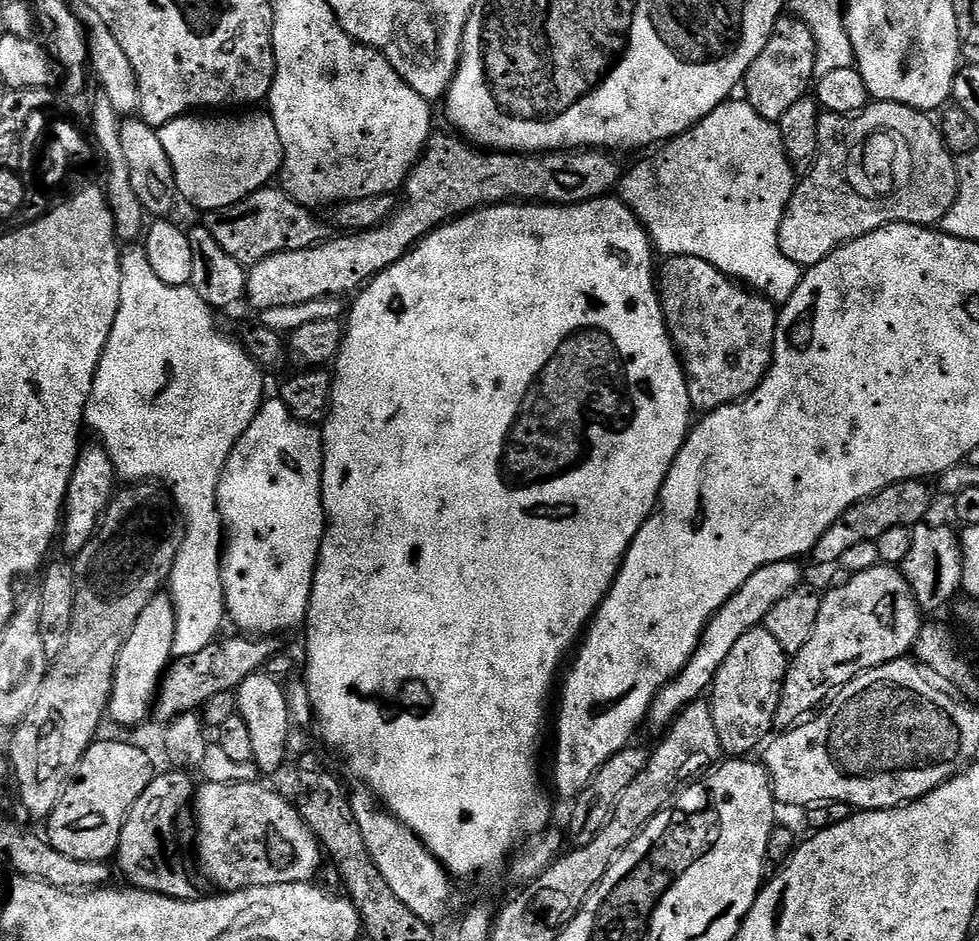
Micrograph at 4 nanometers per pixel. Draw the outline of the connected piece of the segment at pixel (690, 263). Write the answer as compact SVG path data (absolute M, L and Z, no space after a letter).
M670 256L663 263L658 268L660 308L688 378L693 409L707 414L727 404L739 404L759 387L772 366L777 305L702 258Z

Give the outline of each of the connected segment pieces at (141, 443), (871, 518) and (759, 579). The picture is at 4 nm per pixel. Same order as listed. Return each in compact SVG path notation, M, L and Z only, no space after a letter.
M129 247L120 257L118 314L98 362L84 411L85 425L92 427L93 434L101 440L97 441L111 458L117 477L124 482L159 482L166 486L182 517L180 549L166 585L176 615L172 647L175 659L201 654L218 640L220 627L226 624L228 607L222 582L226 537L220 505L216 503L216 488L234 446L246 434L266 399L265 373L239 339L231 340L220 332L216 316L191 286L166 286L154 274L143 247Z
M923 479L903 480L890 486L885 492L877 492L875 496L858 502L822 538L818 538L815 548L812 549L811 559L816 559L820 564L839 565L842 554L851 550L857 542L870 542L882 538L886 530L894 530L894 526L915 528L916 525L925 523L929 519L928 511L932 508L932 492L927 488Z
M799 559L770 562L750 574L750 578L746 578L744 585L710 618L704 628L704 637L700 639L700 645L696 647L695 654L688 659L686 666L652 701L650 720L656 724L664 724L663 726L671 725L684 711L685 706L701 699L711 689L712 679L718 674L722 662L726 662L726 654L734 650L734 642L738 642L742 634L761 627L766 614L770 614L770 610L774 610L774 606L778 606L778 602L782 602L786 594L801 587L803 580L800 579L803 578L804 572L800 569L800 564Z

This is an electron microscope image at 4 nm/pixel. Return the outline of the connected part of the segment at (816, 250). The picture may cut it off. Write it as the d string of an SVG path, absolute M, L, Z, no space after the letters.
M889 100L869 103L863 112L854 116L821 115L818 136L820 153L816 165L801 179L804 180L801 184L799 181L795 185L788 209L784 211L780 227L782 254L807 270L844 244L886 224L939 225L954 206L960 177L957 161L944 145L937 121L932 119L931 115L916 108Z

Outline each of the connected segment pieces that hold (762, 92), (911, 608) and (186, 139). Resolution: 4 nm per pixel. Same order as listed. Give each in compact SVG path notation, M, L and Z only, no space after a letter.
M785 14L776 24L770 42L766 42L762 54L754 58L750 70L744 75L742 92L748 104L754 106L754 110L758 110L762 118L779 122L784 114L789 113L794 102L809 95L816 79L814 34L810 26L806 26L806 22L796 19L795 15Z
M877 566L858 572L845 585L827 591L810 642L794 653L788 665L776 711L777 729L795 729L796 723L806 719L831 692L847 689L851 680L871 668L907 657L920 636L922 613L899 567Z
M224 114L221 120L203 120L203 115L180 116L165 128L159 129L162 147L166 149L166 158L174 166L176 190L196 208L203 210L223 210L232 204L244 200L261 188L271 185L276 171L284 164L284 147L274 126L271 115L244 116L248 114Z

